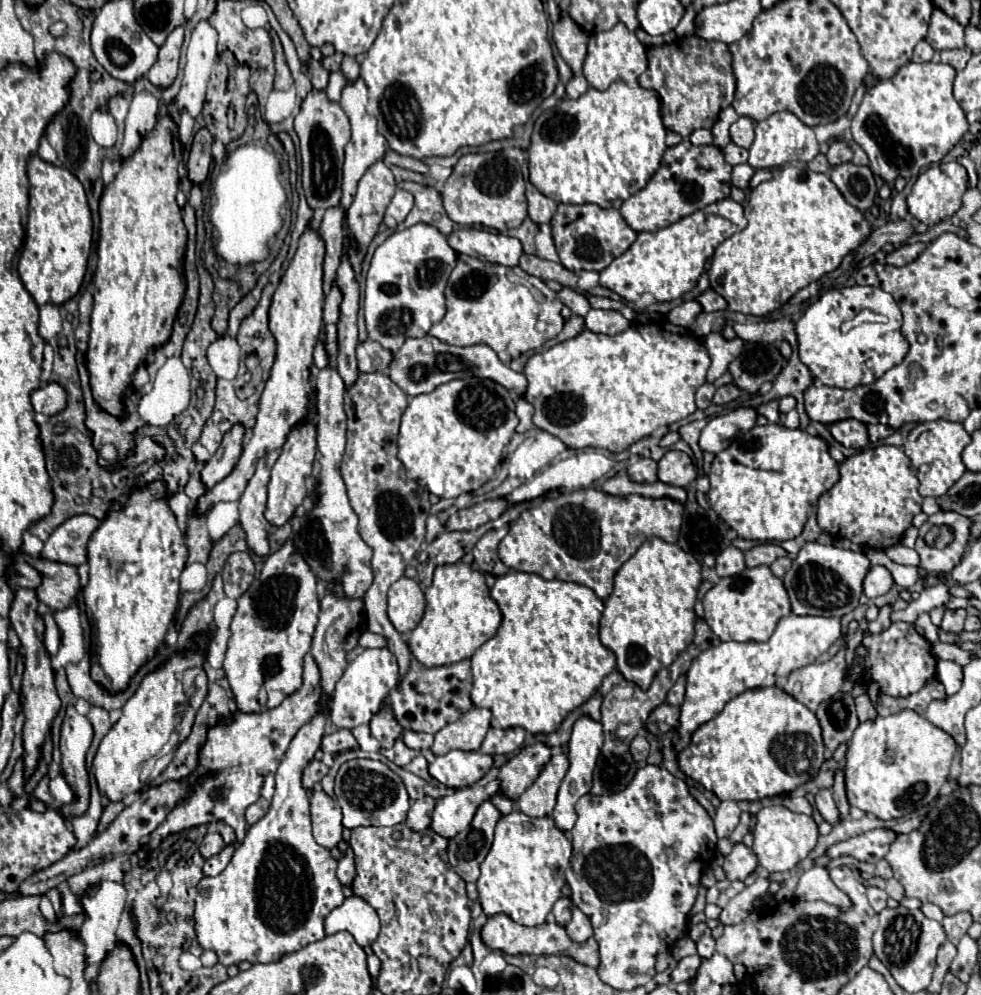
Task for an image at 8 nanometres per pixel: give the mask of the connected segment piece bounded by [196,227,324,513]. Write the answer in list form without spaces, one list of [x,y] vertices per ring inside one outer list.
[[[308,227],[300,237],[296,255],[286,269],[270,307],[270,331],[276,339],[276,361],[266,383],[266,389],[260,399],[258,421],[248,437],[242,457],[234,471],[222,479],[216,487],[208,489],[206,495],[198,499],[196,511],[206,511],[218,501],[238,501],[244,493],[246,483],[252,477],[252,469],[256,469],[256,461],[274,449],[282,449],[288,431],[298,425],[308,413],[308,395],[312,391],[310,369],[312,369],[312,351],[318,343],[320,329],[323,327],[324,291],[322,291],[322,263],[324,263],[324,241],[316,233],[314,227]]]

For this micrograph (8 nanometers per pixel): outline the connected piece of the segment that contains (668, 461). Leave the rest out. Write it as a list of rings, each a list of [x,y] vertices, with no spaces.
[[[666,451],[666,455],[658,461],[658,479],[666,485],[688,487],[696,479],[692,459],[682,451]]]

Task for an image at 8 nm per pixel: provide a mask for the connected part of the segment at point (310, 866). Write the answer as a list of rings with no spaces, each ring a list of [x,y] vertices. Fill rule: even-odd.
[[[318,715],[296,733],[286,751],[286,759],[276,771],[276,793],[272,797],[270,811],[248,829],[228,867],[220,875],[204,877],[198,883],[194,911],[196,937],[200,947],[214,951],[218,961],[226,967],[240,965],[242,961],[250,961],[252,965],[280,961],[280,957],[294,953],[308,943],[324,939],[324,917],[344,901],[342,885],[336,877],[336,861],[332,859],[330,851],[320,847],[312,837],[310,799],[302,787],[302,771],[314,759],[314,753],[320,747],[324,723],[326,717]]]

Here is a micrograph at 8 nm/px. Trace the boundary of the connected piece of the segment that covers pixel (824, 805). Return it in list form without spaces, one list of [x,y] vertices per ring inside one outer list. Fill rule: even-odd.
[[[820,789],[816,793],[816,809],[822,815],[822,819],[830,825],[836,825],[840,821],[840,811],[832,799],[832,791],[830,789]]]

